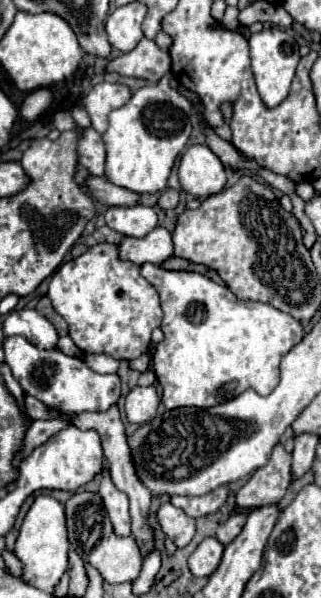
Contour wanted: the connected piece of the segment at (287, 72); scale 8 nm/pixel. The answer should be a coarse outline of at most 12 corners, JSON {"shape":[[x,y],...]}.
{"shape":[[281,28],[249,36],[251,66],[265,106],[289,94],[301,58]]}

